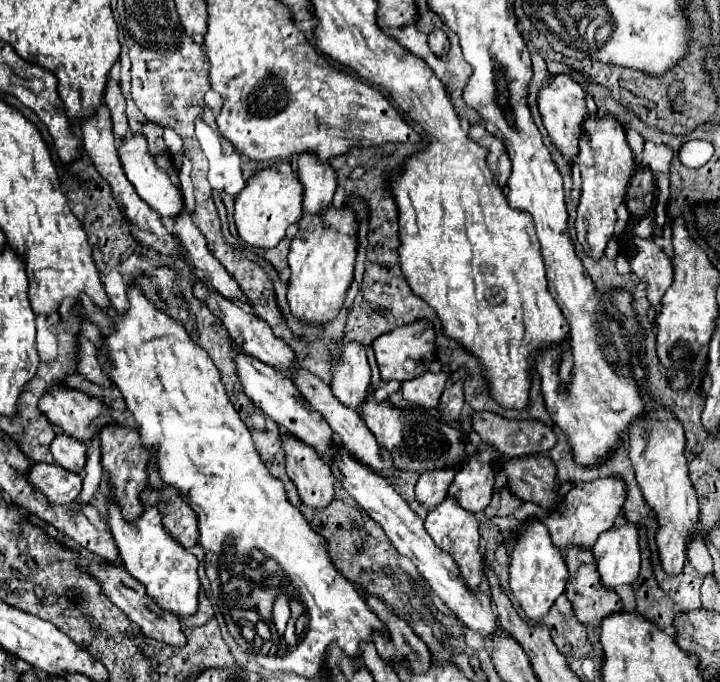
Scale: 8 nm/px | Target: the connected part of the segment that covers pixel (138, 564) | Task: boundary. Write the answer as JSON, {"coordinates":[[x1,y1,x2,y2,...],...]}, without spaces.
{"coordinates":[[112,503,108,507,110,515,110,529,114,541,118,545,118,553,122,559,124,569,136,577,144,587,148,597,166,613,176,617,192,617,198,611,198,593,200,593,200,579,198,579,198,559,178,545,162,527,162,517,156,507,148,507,138,521,128,523,120,515,120,509]]}

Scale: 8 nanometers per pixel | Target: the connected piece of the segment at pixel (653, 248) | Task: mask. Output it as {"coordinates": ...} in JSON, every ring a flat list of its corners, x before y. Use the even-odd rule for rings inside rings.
{"coordinates":[[634,237,632,245,636,253,630,257,630,267,636,273,638,281,646,287,646,297,650,305,660,311,662,297,672,285,672,263,668,255,652,241]]}

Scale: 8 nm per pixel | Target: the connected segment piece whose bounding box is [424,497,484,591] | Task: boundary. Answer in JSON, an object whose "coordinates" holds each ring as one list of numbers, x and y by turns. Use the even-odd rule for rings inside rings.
{"coordinates":[[450,497,444,499,444,503,440,503,436,509,432,509,424,521,424,529,428,531,428,535,434,539,436,547,446,551,448,555,452,555,452,559,456,561,458,569,460,569,460,577,466,583,466,587,470,591,478,591,478,585,482,583,484,575,484,563,482,563,482,553,480,553,480,529,478,529,478,519,464,511,458,509,456,501,452,501]]}

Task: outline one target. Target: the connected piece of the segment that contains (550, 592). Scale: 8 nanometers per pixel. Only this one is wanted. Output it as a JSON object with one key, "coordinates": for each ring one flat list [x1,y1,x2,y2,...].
{"coordinates":[[530,521,522,529,522,535,520,535,518,543,514,545,510,557,512,557,512,563,510,563,510,589,512,589,514,597,518,599,522,611,526,613,526,617,532,619,532,621,540,621,550,611,554,601,566,589,568,569,566,569,564,557,562,557,560,549,554,547,546,525,542,525,540,521]]}

